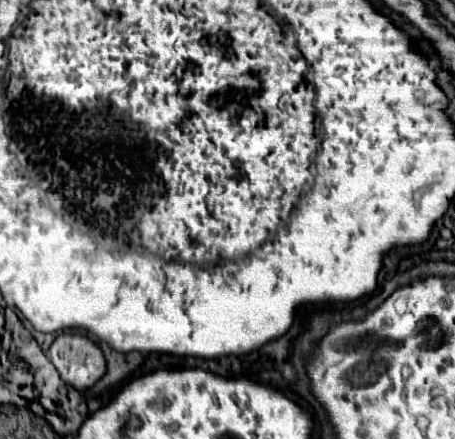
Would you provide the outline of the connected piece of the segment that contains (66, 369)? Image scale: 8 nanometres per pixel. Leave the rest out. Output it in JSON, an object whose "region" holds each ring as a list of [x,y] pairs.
{"region":[[[59,335],[49,347],[47,357],[61,379],[75,389],[91,387],[105,373],[101,349],[83,335]]]}

